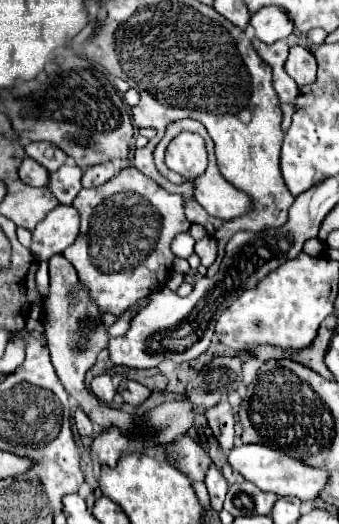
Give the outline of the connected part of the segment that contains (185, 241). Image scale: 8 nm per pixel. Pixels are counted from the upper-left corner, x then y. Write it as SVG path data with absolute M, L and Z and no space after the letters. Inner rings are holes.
M180 232L180 236L172 240L172 252L180 258L188 258L194 252L194 238L188 232Z

